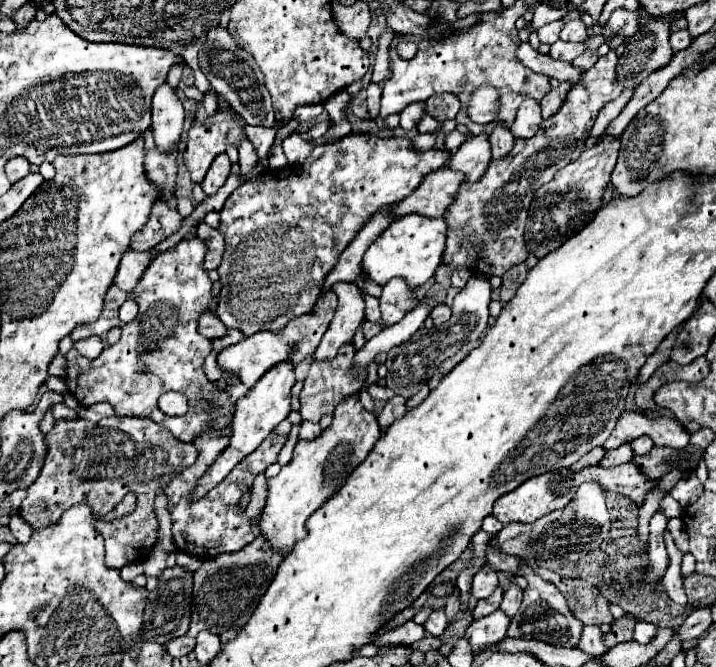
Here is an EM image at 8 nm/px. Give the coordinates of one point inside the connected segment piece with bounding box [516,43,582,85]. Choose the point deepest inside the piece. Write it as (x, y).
(534, 60)

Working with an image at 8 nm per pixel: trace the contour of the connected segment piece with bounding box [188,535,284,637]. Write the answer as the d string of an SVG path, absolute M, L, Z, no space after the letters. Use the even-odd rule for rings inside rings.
M260 535L238 553L224 553L204 561L202 567L194 573L194 603L188 635L196 637L200 631L222 635L228 629L242 629L270 587L282 557L284 553L270 549L266 537Z

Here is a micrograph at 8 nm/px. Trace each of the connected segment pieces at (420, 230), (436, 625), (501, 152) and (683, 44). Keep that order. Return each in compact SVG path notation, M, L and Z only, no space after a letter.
M422 215L398 217L364 253L362 269L378 285L386 285L392 277L404 277L410 287L424 285L436 271L446 249L446 221L426 219Z
M440 607L440 609L434 609L434 611L430 613L428 621L424 623L424 629L426 629L428 633L432 633L432 635L436 635L436 637L440 637L440 635L444 633L446 625L448 625L448 621L446 621L446 615L444 615L444 609Z
M496 125L490 135L490 145L492 145L492 157L500 159L510 153L510 147L514 147L514 137L504 125Z
M688 29L678 31L678 33L672 33L672 37L670 37L670 45L672 45L674 53L676 51L682 51L682 49L688 49L692 45L692 41L694 41L694 37L688 33Z

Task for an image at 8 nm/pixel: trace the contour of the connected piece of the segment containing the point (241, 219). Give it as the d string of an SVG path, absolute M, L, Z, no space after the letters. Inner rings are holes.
M348 133L336 143L316 145L304 163L282 169L266 169L258 177L242 183L220 211L218 231L226 239L222 263L218 267L222 291L216 315L228 329L238 329L246 337L258 331L282 331L286 323L314 309L326 275L338 263L338 255L348 247L366 221L386 205L400 203L420 187L420 179L438 171L450 159L448 151L414 151L406 137L378 137L368 133Z

